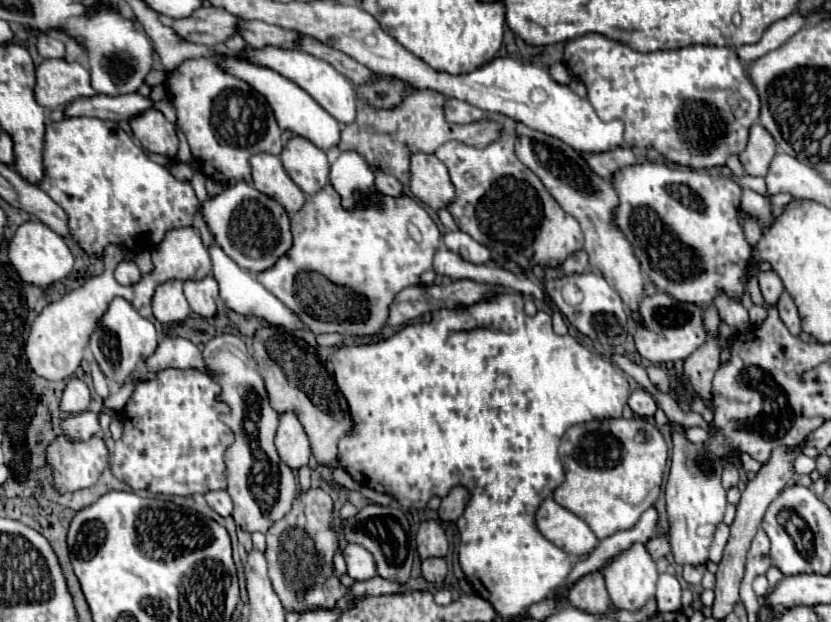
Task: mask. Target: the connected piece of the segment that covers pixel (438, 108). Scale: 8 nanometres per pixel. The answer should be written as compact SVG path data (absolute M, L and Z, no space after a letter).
M430 89L408 91L402 103L398 103L398 107L392 107L392 109L376 109L368 105L366 101L358 101L358 119L342 127L338 149L358 151L360 155L366 157L366 161L374 169L394 175L402 185L408 185L410 183L410 155L414 153L432 155L442 143L452 141L452 139L464 141L474 147L484 147L498 137L500 125L494 121L476 121L470 125L446 123L442 105L444 105L444 95L438 91L430 91Z

